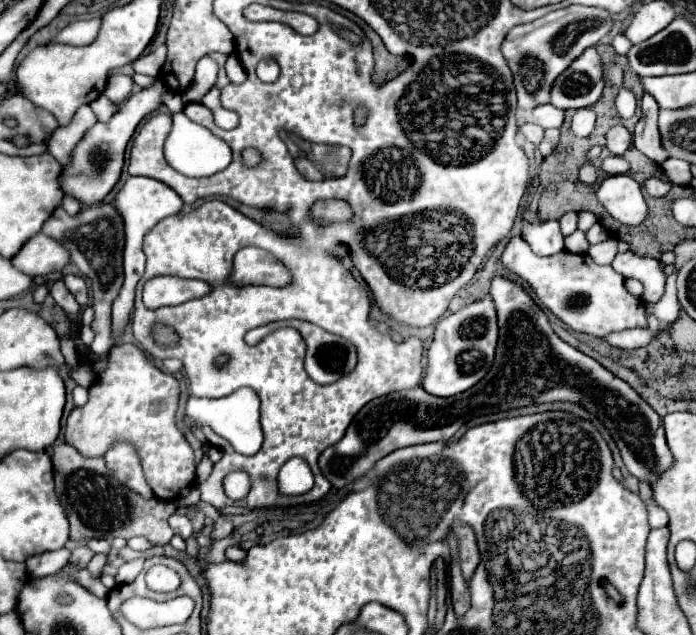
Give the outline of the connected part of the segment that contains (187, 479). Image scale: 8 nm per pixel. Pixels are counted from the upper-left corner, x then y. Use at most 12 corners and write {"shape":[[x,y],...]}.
{"shape":[[117,344],[67,418],[65,440],[103,456],[139,448],[154,496],[195,480],[175,424],[179,382]]}

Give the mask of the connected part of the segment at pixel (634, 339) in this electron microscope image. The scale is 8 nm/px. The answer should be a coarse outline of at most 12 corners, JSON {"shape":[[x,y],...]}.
{"shape":[[647,314],[643,330],[605,336],[617,348],[641,348],[653,340],[659,321]]}

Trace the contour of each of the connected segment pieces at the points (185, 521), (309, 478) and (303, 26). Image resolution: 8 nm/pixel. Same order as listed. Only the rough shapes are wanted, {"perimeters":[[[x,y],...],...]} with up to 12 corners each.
{"perimeters":[[[171,514],[169,526],[185,540],[193,534],[187,516]],[[291,458],[277,476],[279,494],[305,494],[313,474],[305,460]],[[279,12],[275,20],[293,26],[301,34],[319,28],[315,18],[299,12]]]}

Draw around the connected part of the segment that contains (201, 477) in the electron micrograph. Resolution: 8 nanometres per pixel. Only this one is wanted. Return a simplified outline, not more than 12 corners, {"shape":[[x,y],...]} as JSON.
{"shape":[[204,455],[196,468],[196,481],[209,477],[213,463]]}

